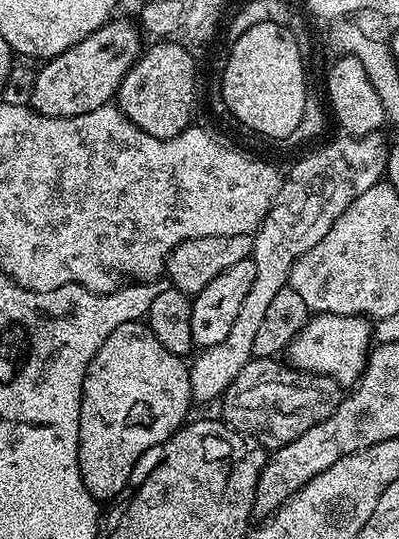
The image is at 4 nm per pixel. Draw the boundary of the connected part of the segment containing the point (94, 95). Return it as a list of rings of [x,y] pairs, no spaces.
[[[116,21],[105,22],[93,34],[41,65],[44,67],[37,72],[32,82],[31,109],[42,116],[69,118],[94,112],[94,108],[107,106],[115,99],[126,72],[130,72],[142,53],[141,31],[128,22]]]

